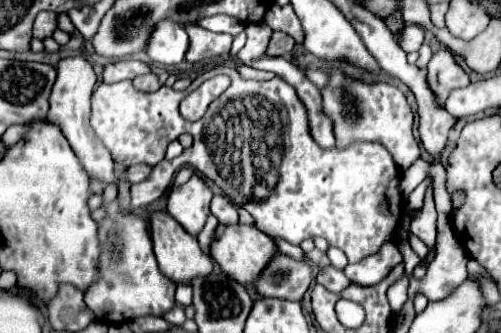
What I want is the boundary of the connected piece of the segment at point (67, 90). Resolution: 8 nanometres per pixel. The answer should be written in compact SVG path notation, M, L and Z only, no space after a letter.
M65 57L57 63L57 81L53 85L51 93L51 109L47 115L47 121L61 127L63 135L67 137L69 145L73 147L75 155L81 159L83 167L87 169L89 177L99 177L107 183L117 183L113 175L113 157L109 149L101 143L101 139L95 135L95 131L89 125L91 117L91 93L97 83L95 71L91 63L87 63L83 57Z

